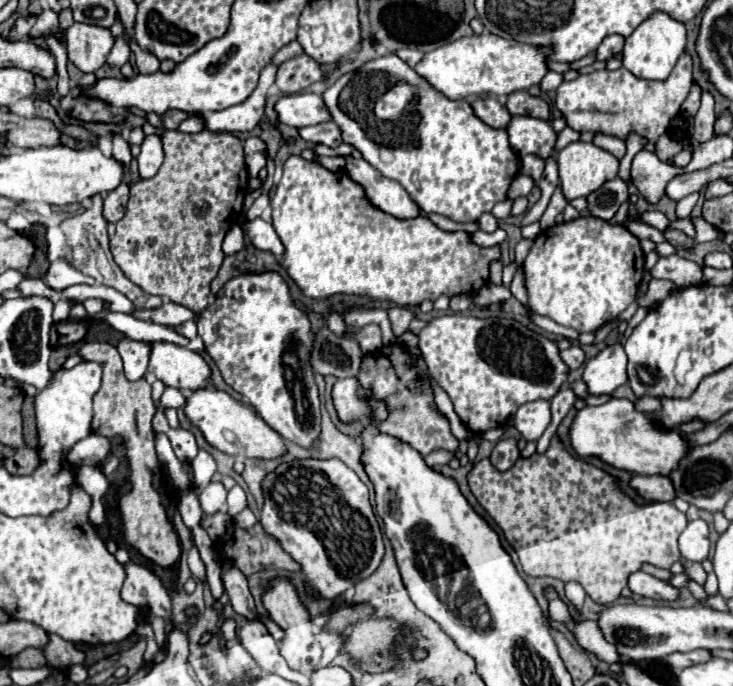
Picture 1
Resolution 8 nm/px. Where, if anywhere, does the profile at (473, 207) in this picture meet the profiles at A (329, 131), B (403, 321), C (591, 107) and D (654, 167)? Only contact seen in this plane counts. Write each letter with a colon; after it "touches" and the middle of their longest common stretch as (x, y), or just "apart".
A: touches (337, 127)
B: apart
C: apart
D: apart

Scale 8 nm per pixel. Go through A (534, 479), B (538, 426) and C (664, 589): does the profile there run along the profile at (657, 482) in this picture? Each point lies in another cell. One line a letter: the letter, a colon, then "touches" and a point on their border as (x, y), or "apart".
A: touches (662, 501)
B: apart
C: apart

